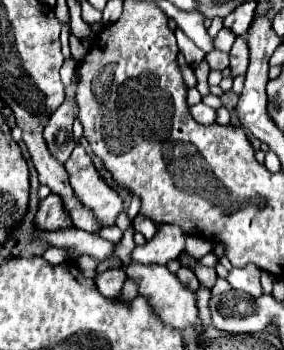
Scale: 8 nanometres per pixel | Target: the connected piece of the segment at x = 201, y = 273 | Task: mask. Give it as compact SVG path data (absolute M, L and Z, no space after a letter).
M182 252L182 254L178 256L178 260L180 260L180 264L182 264L182 266L190 266L190 270L196 274L196 278L200 280L200 284L204 284L206 288L212 288L212 286L214 286L216 278L218 278L214 268L204 266L200 260L196 260L196 258L188 256L186 252Z

